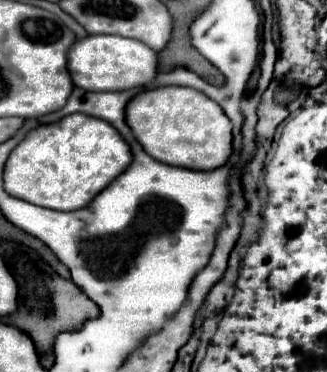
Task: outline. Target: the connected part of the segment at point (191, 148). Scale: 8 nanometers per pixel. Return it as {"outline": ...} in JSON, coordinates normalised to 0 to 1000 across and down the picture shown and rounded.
{"outline":[[[471,234],[428,245],[385,282],[385,331],[440,406],[514,444],[648,460],[685,444],[709,411],[709,331],[661,272],[587,234]]]}

